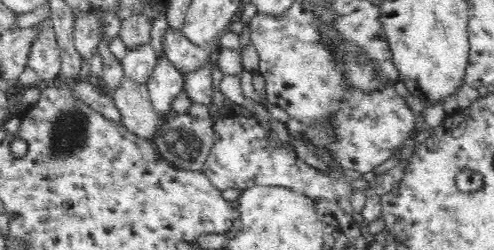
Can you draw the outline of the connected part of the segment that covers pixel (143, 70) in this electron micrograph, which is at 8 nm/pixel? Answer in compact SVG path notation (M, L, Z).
M150 44L129 49L122 59L125 80L147 85L156 69L158 59Z

